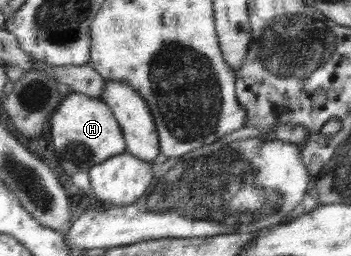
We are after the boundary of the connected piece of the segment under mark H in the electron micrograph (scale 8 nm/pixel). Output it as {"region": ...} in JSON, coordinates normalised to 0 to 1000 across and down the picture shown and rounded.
{"region":[[[199,359],[191,379],[177,383],[142,473],[157,605],[182,691],[202,695],[225,664],[251,672],[288,629],[359,594],[350,508],[316,422],[285,387],[256,383],[225,359]]]}

